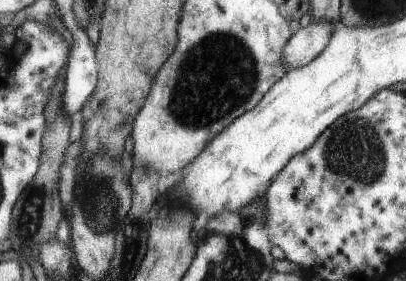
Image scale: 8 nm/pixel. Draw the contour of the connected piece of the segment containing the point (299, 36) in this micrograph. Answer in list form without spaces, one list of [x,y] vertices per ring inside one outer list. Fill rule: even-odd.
[[[317,20],[310,22],[305,28],[300,28],[290,38],[286,46],[283,46],[283,62],[289,64],[291,68],[301,68],[307,66],[323,49],[330,44],[333,36],[333,28],[338,22],[327,22],[327,20]]]

